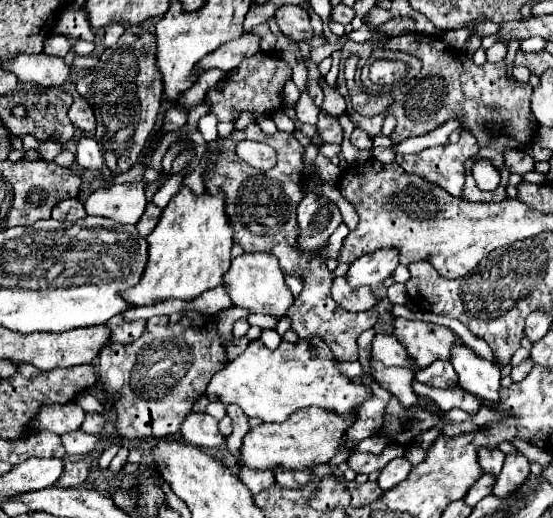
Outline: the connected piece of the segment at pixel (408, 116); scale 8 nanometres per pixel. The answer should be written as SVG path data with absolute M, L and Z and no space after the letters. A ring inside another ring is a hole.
M405 33L405 35L390 37L385 41L388 49L409 51L417 55L422 63L422 72L407 82L403 87L403 97L399 97L387 113L393 113L397 119L395 131L393 131L393 143L401 143L407 137L423 135L445 121L457 117L463 121L463 129L471 131L479 139L479 155L475 159L467 161L467 181L463 189L463 199L467 201L503 201L505 199L505 187L509 171L503 167L503 151L505 149L523 149L533 141L533 131L529 131L529 103L531 103L531 85L529 83L511 83L507 79L507 67L505 63L485 63L477 67L471 57L467 57L463 51L449 49L439 37L433 35L421 35L421 33ZM499 149L499 171L501 171L501 183L495 191L481 191L473 177L471 177L471 165L483 157L483 159L495 159Z

